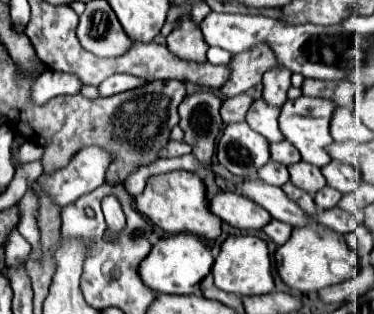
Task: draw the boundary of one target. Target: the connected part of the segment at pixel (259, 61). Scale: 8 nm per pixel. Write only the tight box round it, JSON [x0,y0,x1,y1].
[223,45,279,97]

